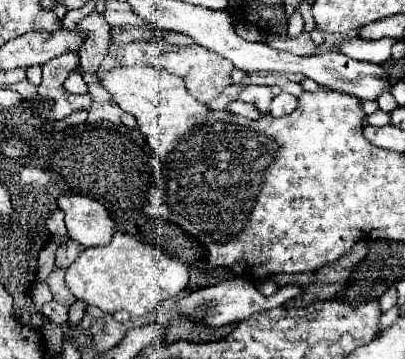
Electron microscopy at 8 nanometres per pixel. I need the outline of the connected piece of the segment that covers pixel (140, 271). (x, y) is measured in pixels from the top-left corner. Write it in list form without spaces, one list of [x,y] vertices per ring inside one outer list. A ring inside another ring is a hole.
[[[116,232],[106,246],[86,248],[72,266],[66,268],[66,286],[82,302],[96,306],[108,314],[126,310],[132,316],[152,312],[162,300],[178,296],[188,284],[188,268],[168,258],[154,246],[138,242],[130,234]]]

